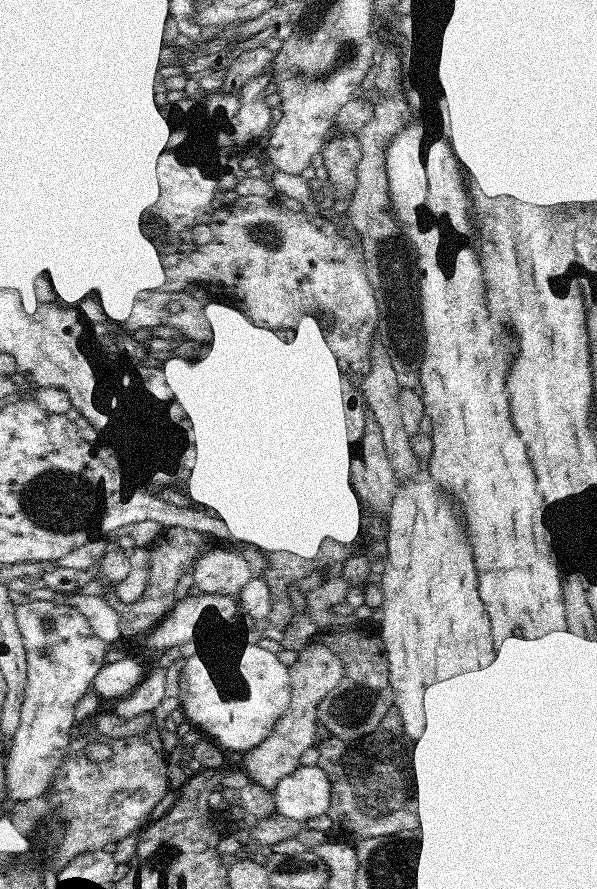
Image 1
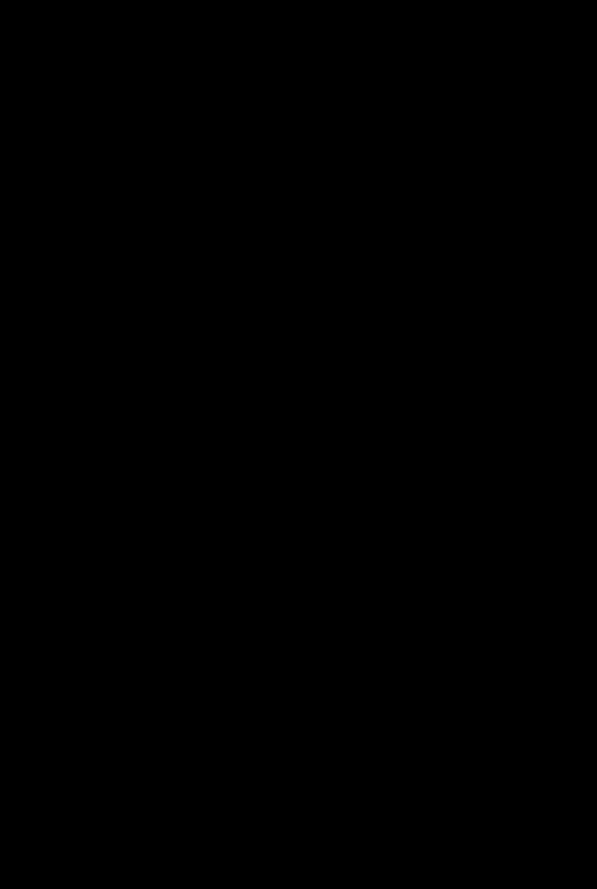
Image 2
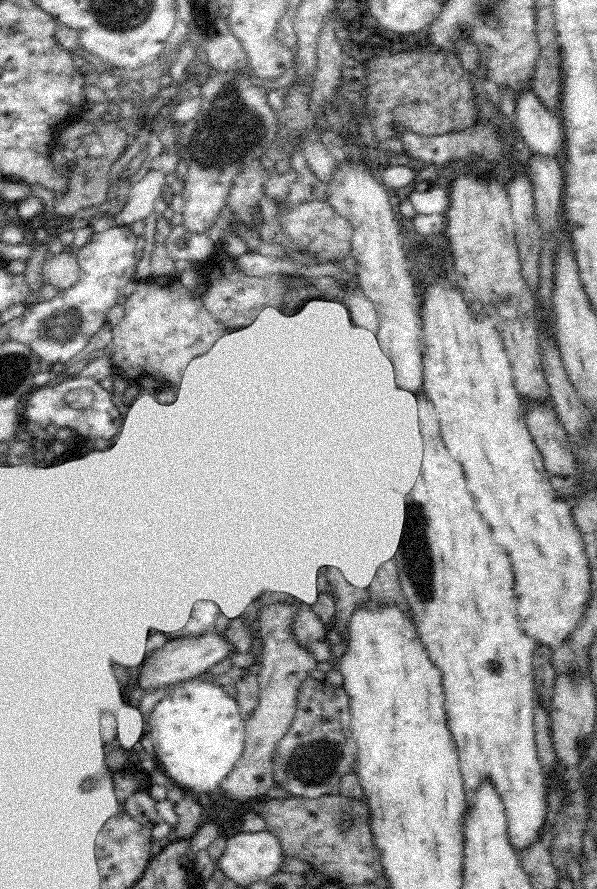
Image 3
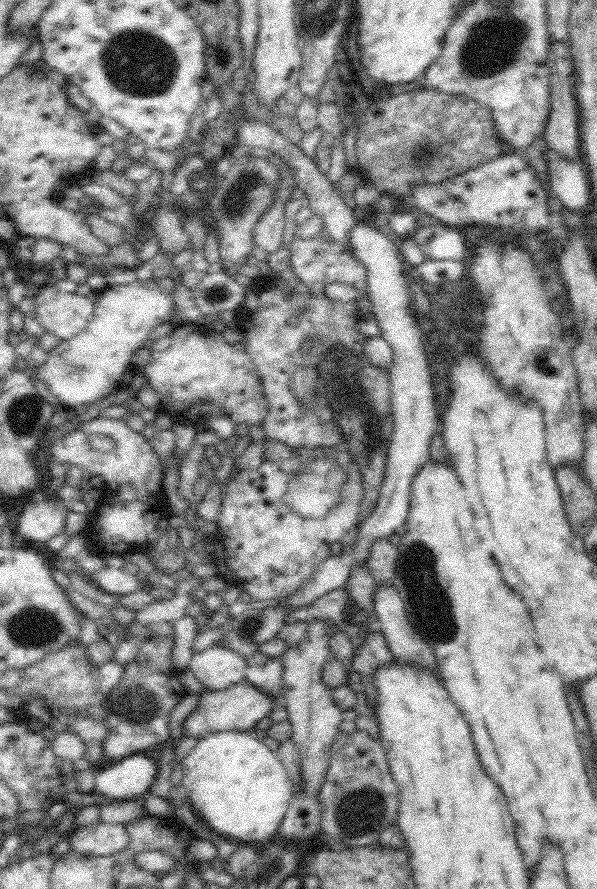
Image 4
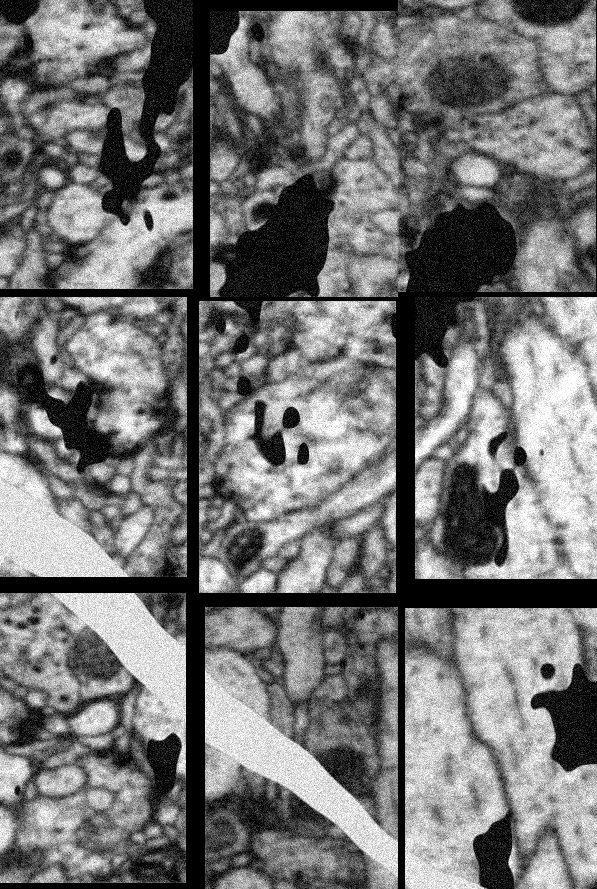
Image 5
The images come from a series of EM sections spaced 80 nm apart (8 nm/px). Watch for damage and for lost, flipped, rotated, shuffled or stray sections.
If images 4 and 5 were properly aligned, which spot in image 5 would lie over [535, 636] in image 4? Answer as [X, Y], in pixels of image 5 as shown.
[578, 558]

